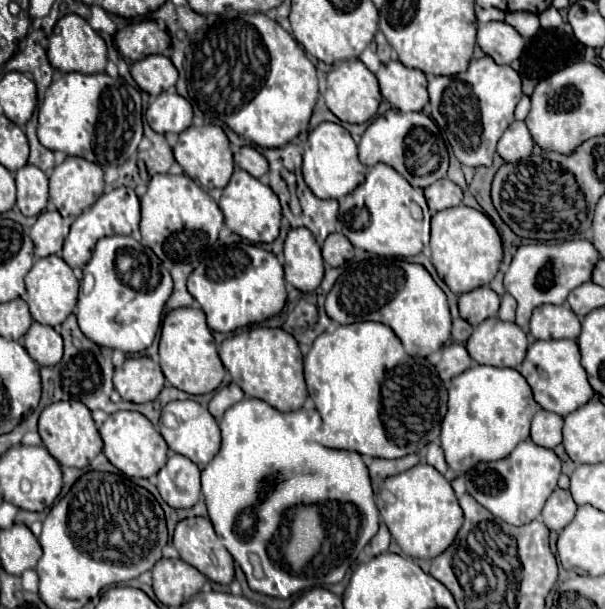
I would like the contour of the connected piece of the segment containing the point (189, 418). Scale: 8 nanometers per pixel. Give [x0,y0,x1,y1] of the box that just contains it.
[159,400,221,466]

